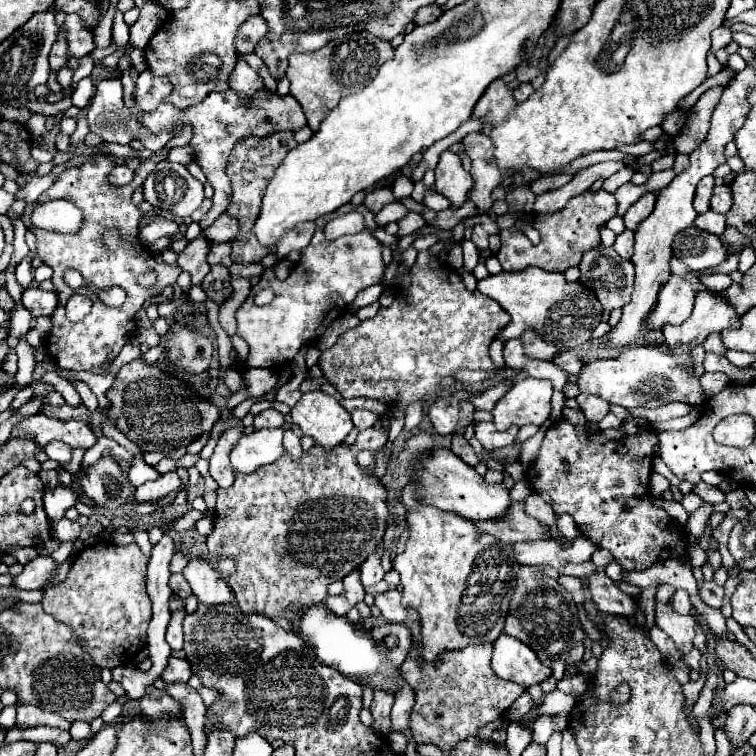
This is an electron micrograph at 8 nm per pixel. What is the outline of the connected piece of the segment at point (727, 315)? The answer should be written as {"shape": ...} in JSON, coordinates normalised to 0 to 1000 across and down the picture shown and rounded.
{"shape":[[[929,385],[921,393],[915,417],[897,433],[881,430],[876,440],[884,459],[913,456],[913,462],[918,462],[939,440],[952,440],[958,435],[976,435],[976,430],[979,419],[974,417],[971,406],[960,401],[958,393],[942,385]]]}

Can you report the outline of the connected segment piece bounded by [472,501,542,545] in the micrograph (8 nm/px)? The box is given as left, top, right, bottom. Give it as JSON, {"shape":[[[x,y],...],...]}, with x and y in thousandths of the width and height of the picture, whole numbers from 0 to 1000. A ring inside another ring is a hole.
{"shape":[[[677,663],[669,684],[659,687],[659,689],[638,689],[638,692],[624,689],[624,692],[635,705],[651,708],[669,721],[683,718],[683,716],[714,713],[714,705],[717,705],[714,689],[696,681],[693,663]]]}

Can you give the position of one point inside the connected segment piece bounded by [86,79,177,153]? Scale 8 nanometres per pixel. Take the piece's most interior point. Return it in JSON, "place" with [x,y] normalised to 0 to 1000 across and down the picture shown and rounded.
{"place":[144,156]}

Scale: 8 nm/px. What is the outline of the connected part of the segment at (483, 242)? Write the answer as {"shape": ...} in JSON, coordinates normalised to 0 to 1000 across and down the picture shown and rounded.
{"shape":[[[630,298],[630,300],[627,300],[624,319],[627,319],[627,324],[632,327],[632,332],[643,332],[643,329],[646,329],[646,308],[643,308],[635,298]]]}

